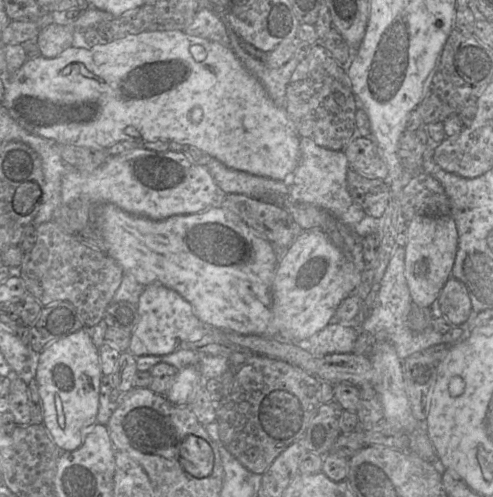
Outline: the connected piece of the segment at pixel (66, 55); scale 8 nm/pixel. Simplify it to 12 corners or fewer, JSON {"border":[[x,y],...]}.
{"border":[[146,31],[5,77],[57,144],[176,141],[282,182],[301,137],[231,47]]}

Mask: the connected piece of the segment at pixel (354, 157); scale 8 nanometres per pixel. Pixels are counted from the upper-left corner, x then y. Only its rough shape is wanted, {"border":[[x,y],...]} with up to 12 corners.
{"border":[[356,136],[343,152],[349,168],[386,179],[387,167],[371,138]]}

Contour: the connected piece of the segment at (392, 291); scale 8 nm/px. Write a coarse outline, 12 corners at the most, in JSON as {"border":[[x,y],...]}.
{"border":[[396,247],[352,322],[403,361],[443,342],[408,326],[405,250]]}

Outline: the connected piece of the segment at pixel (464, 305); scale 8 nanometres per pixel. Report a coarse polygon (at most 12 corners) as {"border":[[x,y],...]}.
{"border":[[450,277],[437,300],[441,314],[463,326],[472,313],[466,287]]}

